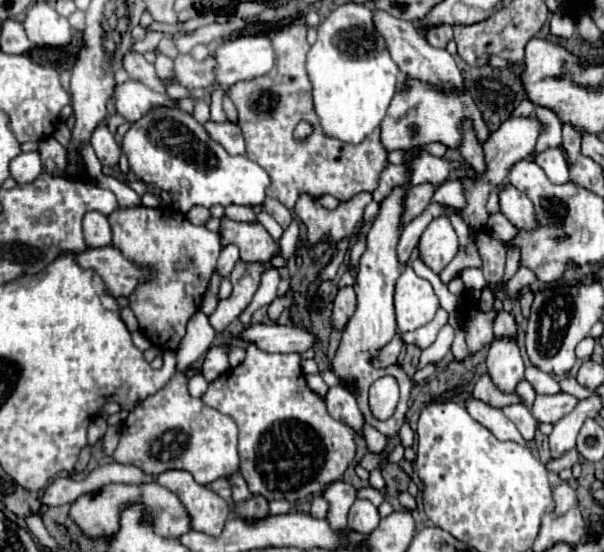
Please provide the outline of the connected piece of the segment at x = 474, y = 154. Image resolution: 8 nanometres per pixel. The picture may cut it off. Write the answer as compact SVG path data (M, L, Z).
M464 122L464 142L462 146L458 148L462 158L478 172L478 174L484 174L486 172L486 160L484 160L484 152L482 152L482 146L476 142L476 136L470 128L468 122Z

